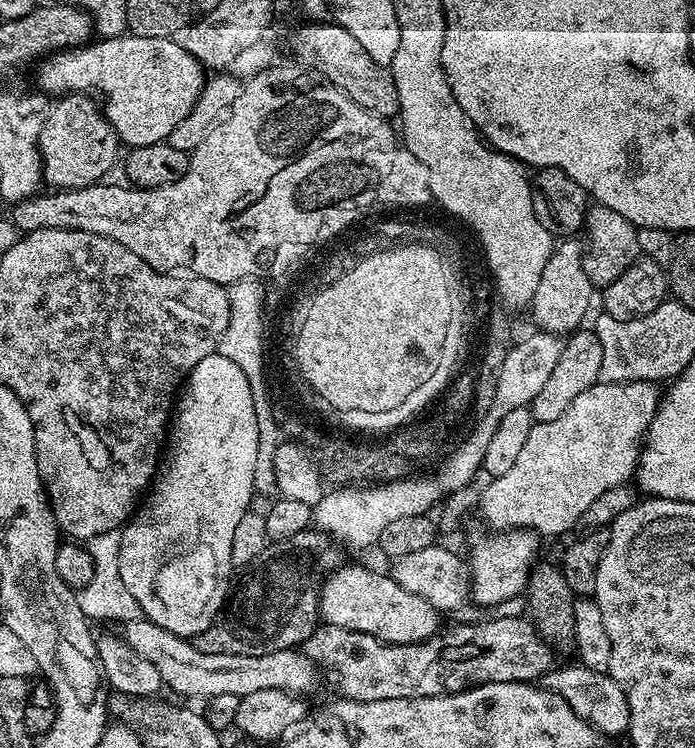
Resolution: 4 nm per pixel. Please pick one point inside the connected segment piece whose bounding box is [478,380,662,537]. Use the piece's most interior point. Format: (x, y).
(565, 465)

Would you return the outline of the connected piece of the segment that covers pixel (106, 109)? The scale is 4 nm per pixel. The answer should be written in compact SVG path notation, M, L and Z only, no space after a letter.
M121 34L96 38L83 46L57 50L43 57L35 68L37 86L44 92L53 92L53 97L59 98L65 94L95 94L99 97L104 117L115 130L121 145L129 149L165 143L174 126L178 126L178 122L182 122L182 118L194 110L206 81L204 65L196 61L194 54L190 54L179 39L171 36Z

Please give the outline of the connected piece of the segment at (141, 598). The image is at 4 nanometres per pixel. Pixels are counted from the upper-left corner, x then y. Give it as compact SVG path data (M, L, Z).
M213 354L202 358L198 366L188 375L182 391L174 405L174 415L170 420L170 431L166 436L166 451L158 465L158 471L150 485L150 491L143 497L142 503L137 507L134 515L122 529L122 542L118 562L122 570L122 586L130 590L133 600L138 602L143 612L143 617L158 626L162 630L170 630L170 634L178 634L185 638L201 636L209 626L216 620L217 616L224 611L224 605L230 596L228 590L228 579L234 574L230 546L234 546L234 526L253 507L252 496L256 492L254 482L254 466L260 457L260 427L256 417L258 402L252 393L250 382L246 374L242 372L242 366L230 362L230 358L219 354Z

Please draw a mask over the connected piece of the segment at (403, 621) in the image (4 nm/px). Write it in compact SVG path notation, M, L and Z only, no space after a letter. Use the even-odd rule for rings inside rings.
M348 564L336 569L320 586L320 614L323 623L342 626L370 634L388 644L421 644L435 636L441 627L441 613L426 598L410 594L406 586L398 586L391 575Z

